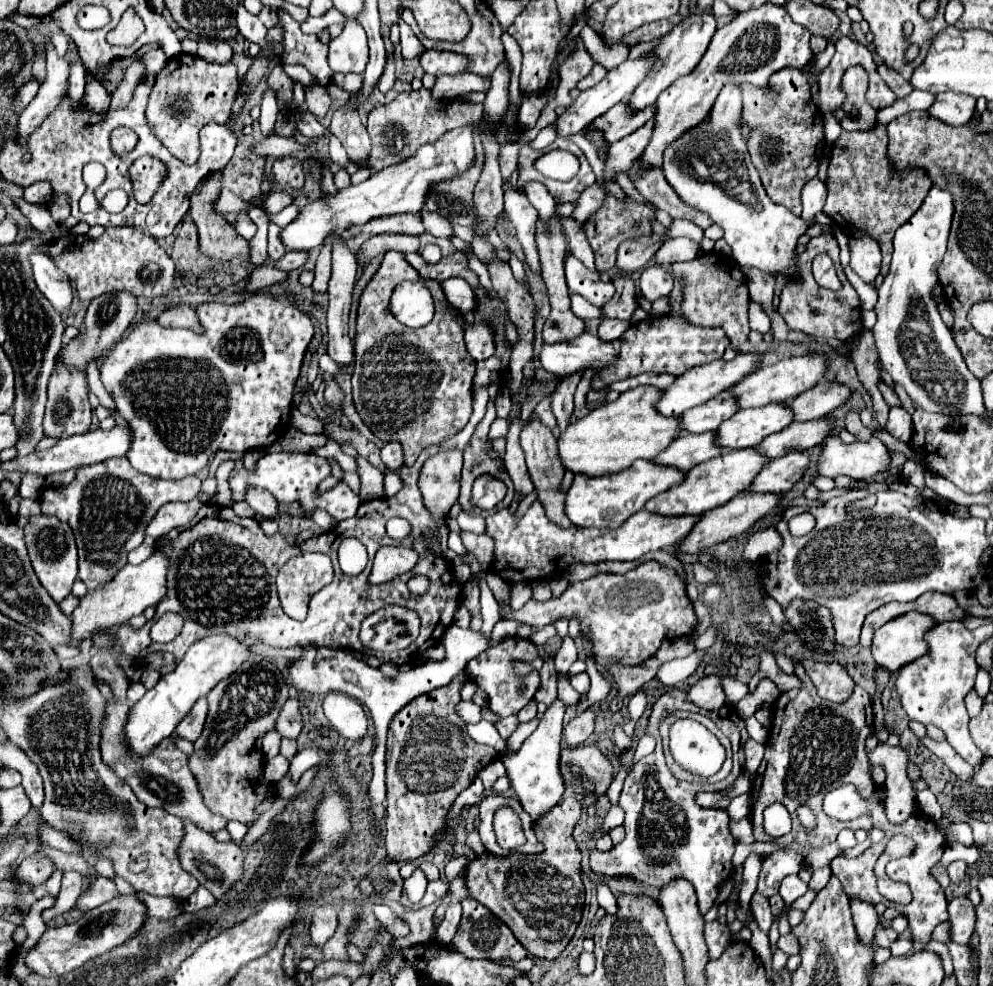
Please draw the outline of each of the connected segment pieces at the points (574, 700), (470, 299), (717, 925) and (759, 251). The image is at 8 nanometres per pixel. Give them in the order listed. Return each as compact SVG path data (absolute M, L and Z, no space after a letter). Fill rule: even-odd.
M557 672L558 698L566 705L577 705L580 701L580 695L569 684L565 674Z
M449 278L445 282L445 294L451 306L455 306L463 316L477 312L477 298L473 288L461 278Z
M719 920L707 922L705 924L705 942L709 948L709 958L719 958L719 954L723 952L723 946L727 946L727 942L731 942L731 932L725 924L721 924Z
M727 84L719 98L715 100L709 120L699 122L697 126L683 132L675 142L665 148L663 158L663 174L671 188L677 192L683 204L705 212L715 224L719 224L725 232L725 240L733 250L733 258L739 266L753 266L763 272L795 272L795 246L797 238L809 228L803 220L795 214L787 212L785 206L779 206L769 200L765 188L761 186L759 174L749 160L749 152L741 132L741 88L735 84ZM701 148L707 152L707 162L713 160L709 166L711 178L721 178L723 182L713 180L695 180L683 166L683 160L689 158L689 150Z

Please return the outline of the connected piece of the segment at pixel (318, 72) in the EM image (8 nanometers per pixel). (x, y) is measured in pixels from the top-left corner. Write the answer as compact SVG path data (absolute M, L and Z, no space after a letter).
M279 10L279 18L285 26L281 62L305 66L319 80L321 86L327 86L331 80L331 68L327 64L327 46L319 42L315 34L303 34L299 22L295 22L287 12Z

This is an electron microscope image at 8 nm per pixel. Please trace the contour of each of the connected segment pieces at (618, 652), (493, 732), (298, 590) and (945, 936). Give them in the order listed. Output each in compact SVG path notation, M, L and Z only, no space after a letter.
M655 560L643 562L627 574L597 574L587 580L570 583L568 588L551 600L529 600L523 608L513 610L507 602L499 602L499 614L505 620L517 620L529 624L533 630L541 630L553 624L555 618L577 614L583 624L589 624L593 634L593 650L597 664L619 660L623 664L637 664L647 660L659 644L667 638L689 636L697 624L693 604L685 594L683 580L673 568L667 568Z
M481 720L477 724L467 724L467 732L471 732L471 738L475 742L481 742L481 744L489 744L493 746L499 754L503 754L507 750L507 740L501 738L501 734L497 732L495 724L493 722L487 722L487 720Z
M301 554L289 560L277 574L277 590L283 610L303 620L309 598L333 580L333 566L327 554Z
M945 921L939 924L932 933L932 939L942 942L942 943L949 943L950 939L950 924L948 921Z

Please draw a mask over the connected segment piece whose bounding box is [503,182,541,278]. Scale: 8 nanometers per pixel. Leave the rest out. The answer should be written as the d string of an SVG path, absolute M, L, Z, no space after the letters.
M507 182L505 188L505 212L513 224L515 238L519 240L523 254L525 254L525 266L535 276L541 278L541 264L535 244L535 226L537 226L537 210L531 206L525 194L511 188Z

